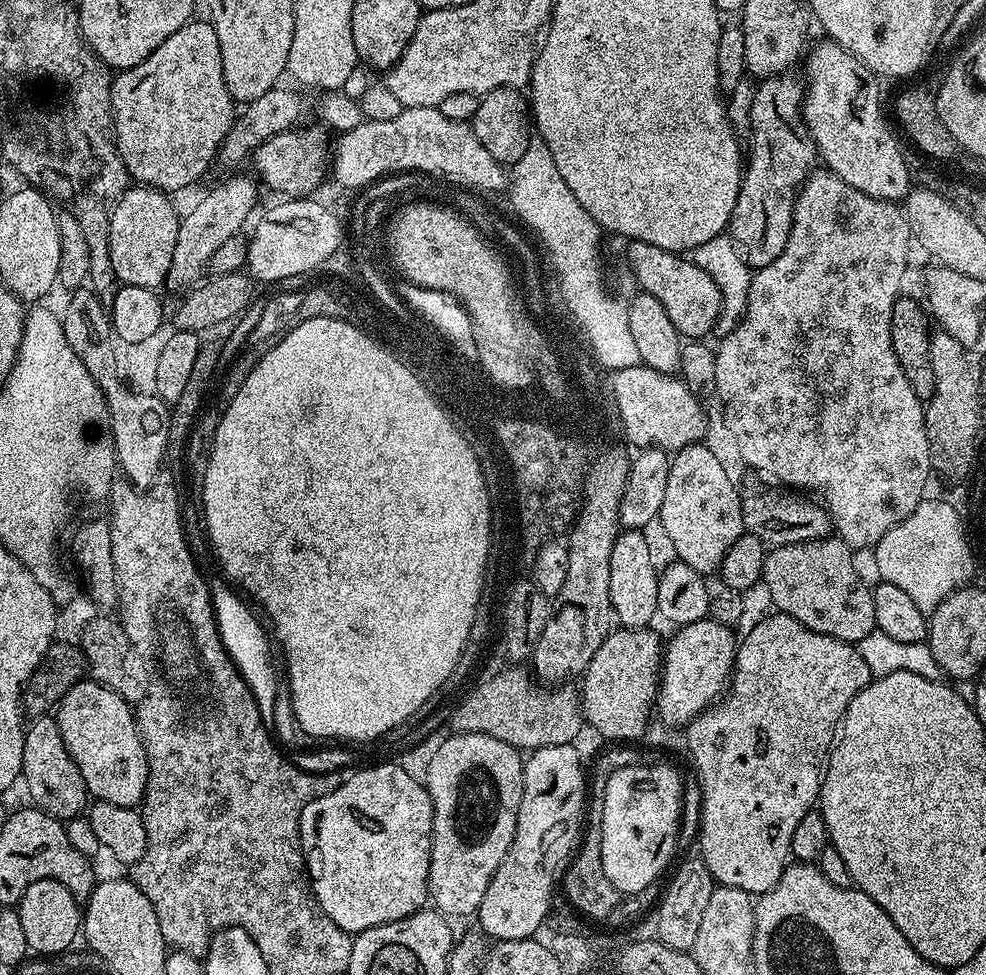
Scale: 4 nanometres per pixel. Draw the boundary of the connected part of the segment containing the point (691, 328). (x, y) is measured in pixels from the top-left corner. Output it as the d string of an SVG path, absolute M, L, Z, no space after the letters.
M628 240L628 268L636 278L639 291L646 294L654 294L658 302L662 302L666 314L670 314L670 322L679 330L681 337L689 341L699 341L707 332L711 333L716 327L716 321L720 318L722 306L722 294L702 270L687 255L670 250L662 250L662 246L650 246L650 242L641 240Z

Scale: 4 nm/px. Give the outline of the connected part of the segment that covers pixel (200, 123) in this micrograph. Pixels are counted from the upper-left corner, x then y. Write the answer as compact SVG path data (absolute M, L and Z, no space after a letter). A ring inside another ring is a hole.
M196 18L189 23L183 24L178 31L170 34L170 38L166 38L166 42L162 42L162 46L158 46L158 50L154 50L154 54L150 54L150 58L146 58L138 66L125 68L115 73L112 81L112 127L116 137L116 148L120 151L120 157L126 166L129 177L137 185L158 188L161 192L169 194L175 194L179 188L190 187L211 166L212 160L214 164L222 142L226 138L233 120L238 115L237 105L232 99L222 74L222 46L218 46L218 34L211 23L205 22L203 19L201 20Z

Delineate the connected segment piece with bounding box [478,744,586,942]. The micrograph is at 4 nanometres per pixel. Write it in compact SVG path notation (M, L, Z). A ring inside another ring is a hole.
M576 744L546 746L535 749L524 761L522 806L518 806L518 822L512 845L506 858L502 858L498 870L490 878L490 886L486 886L486 895L482 897L478 913L482 928L480 930L485 937L493 936L493 941L535 937L536 931L542 926L542 918L546 918L546 914L554 907L552 891L555 888L557 891L558 873L577 847L578 837L582 832L582 817L586 812L586 772L584 776L584 764L580 761L578 749Z

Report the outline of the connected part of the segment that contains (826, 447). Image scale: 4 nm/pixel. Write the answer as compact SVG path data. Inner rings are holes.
M827 170L813 171L812 175L804 181L802 187L799 189L796 198L796 209L794 210L794 218L790 226L790 236L786 238L786 248L782 250L782 254L778 254L778 258L774 258L774 262L770 262L770 266L765 268L755 269L752 285L748 291L748 305L744 311L744 317L736 324L734 330L730 330L730 334L719 337L718 343L715 345L714 351L716 361L714 362L714 378L716 379L715 395L720 395L719 407L725 418L726 426L730 428L731 433L734 434L738 441L739 453L745 459L747 467L754 473L765 472L768 476L773 476L776 480L781 480L784 484L793 484L793 489L804 490L800 488L809 488L822 501L825 508L828 510L829 516L832 518L835 535L848 543L849 548L859 550L859 548L871 549L879 540L882 539L882 468L884 468L884 460L888 460L888 438L896 438L896 420L898 420L898 394L900 394L900 382L894 382L894 364L882 364L882 350L888 350L888 343L890 338L890 318L894 310L894 302L900 299L902 289L900 283L904 280L904 275L908 272L908 255L914 249L914 237L912 235L912 228L908 225L908 217L905 209L899 203L891 200L879 200L870 194L862 194L862 190L854 190L854 186L850 186L846 182L842 182L842 178L838 178L832 172Z

